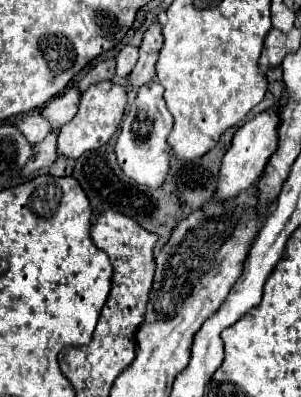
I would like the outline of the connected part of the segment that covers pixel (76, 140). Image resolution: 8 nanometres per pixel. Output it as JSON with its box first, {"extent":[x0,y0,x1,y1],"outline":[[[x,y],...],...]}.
{"extent":[57,81,127,159],"outline":[[[105,81],[105,83],[97,83],[93,87],[89,87],[79,101],[79,111],[77,115],[59,131],[59,141],[57,141],[57,151],[69,159],[77,159],[81,157],[85,151],[97,149],[101,145],[105,145],[113,133],[117,131],[123,111],[125,111],[125,103],[127,103],[127,89],[123,85]]]}

